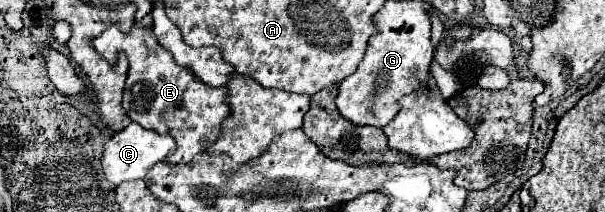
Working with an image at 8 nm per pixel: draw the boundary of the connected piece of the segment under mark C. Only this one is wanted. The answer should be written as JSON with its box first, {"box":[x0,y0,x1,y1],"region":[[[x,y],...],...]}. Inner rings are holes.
{"box":[101,123,175,185],"region":[[[129,123],[123,131],[115,133],[103,149],[103,157],[101,157],[101,165],[103,165],[103,173],[105,179],[113,185],[119,185],[123,181],[135,181],[135,179],[145,179],[147,169],[151,169],[151,165],[163,161],[163,157],[167,157],[171,151],[175,149],[175,141],[169,135],[159,135],[155,131],[143,129],[137,123]]]}

